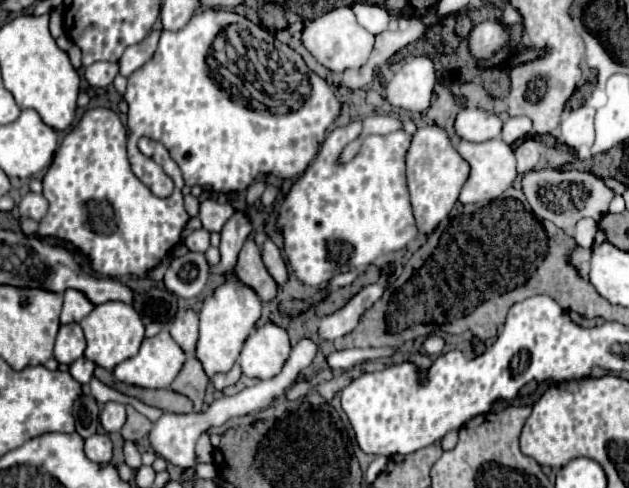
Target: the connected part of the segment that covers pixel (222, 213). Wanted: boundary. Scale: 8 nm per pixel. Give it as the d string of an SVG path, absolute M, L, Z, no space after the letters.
M206 199L200 203L200 221L206 231L220 231L222 225L230 219L232 215L232 205L230 203L218 203L212 199Z

